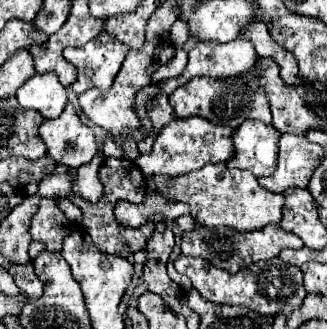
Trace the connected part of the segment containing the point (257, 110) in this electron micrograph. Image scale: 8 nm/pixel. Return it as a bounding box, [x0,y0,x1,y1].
[170,70,272,128]

